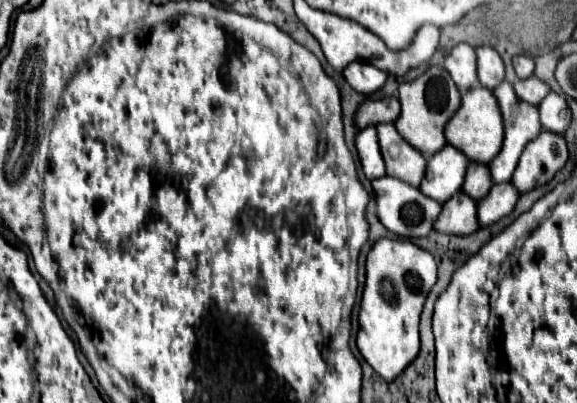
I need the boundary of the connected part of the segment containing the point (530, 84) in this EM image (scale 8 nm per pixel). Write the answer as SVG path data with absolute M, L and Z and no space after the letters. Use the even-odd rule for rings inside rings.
M531 76L527 80L517 80L513 84L513 88L515 88L517 98L531 106L537 106L549 94L549 86L543 84L541 80L535 80L535 76Z

